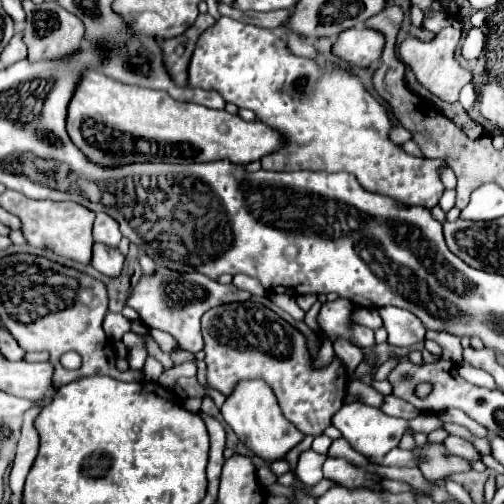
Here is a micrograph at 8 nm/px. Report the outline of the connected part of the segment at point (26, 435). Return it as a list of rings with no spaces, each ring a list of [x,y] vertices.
[[[39,406],[29,408],[23,414],[23,428],[21,428],[21,438],[17,444],[17,454],[13,460],[13,468],[11,468],[11,476],[9,476],[9,484],[15,496],[21,496],[23,492],[23,484],[25,484],[25,476],[33,466],[33,460],[37,456],[39,450],[39,434],[35,430],[35,418],[39,416]]]

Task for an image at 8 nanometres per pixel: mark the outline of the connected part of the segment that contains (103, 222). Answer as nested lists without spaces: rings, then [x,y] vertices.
[[[97,212],[95,224],[93,224],[93,238],[95,238],[97,242],[101,242],[101,244],[117,246],[117,244],[119,244],[119,240],[121,240],[119,224],[117,224],[109,214]]]

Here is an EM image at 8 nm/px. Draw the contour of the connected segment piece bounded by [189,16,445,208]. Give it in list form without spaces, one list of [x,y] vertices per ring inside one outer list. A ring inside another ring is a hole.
[[[221,18],[215,26],[211,26],[209,30],[205,30],[199,40],[197,40],[197,48],[195,48],[195,54],[191,58],[191,64],[189,64],[189,86],[191,88],[203,88],[203,90],[215,90],[219,92],[225,102],[233,102],[237,108],[249,108],[257,114],[257,118],[269,126],[273,126],[275,130],[279,130],[285,138],[287,138],[287,144],[275,152],[275,154],[269,154],[265,158],[261,158],[261,164],[263,164],[263,170],[275,170],[275,172],[295,172],[295,170],[323,170],[323,172],[349,172],[349,174],[355,174],[359,178],[359,182],[369,190],[369,192],[377,192],[377,194],[385,194],[385,196],[391,196],[407,206],[425,206],[425,208],[433,208],[437,206],[445,186],[439,178],[439,164],[431,164],[431,160],[427,158],[417,158],[417,156],[411,156],[407,154],[401,146],[379,146],[379,140],[387,140],[389,138],[389,130],[391,130],[391,120],[389,120],[389,112],[387,108],[377,102],[377,98],[373,94],[369,94],[361,80],[357,76],[351,74],[349,68],[345,66],[339,66],[339,64],[329,64],[329,62],[319,62],[319,60],[311,60],[309,58],[299,58],[295,56],[293,52],[287,50],[287,46],[283,44],[283,40],[279,36],[275,36],[271,30],[265,30],[265,28],[257,28],[257,26],[251,26],[251,24],[243,24],[239,20],[233,20],[233,18]]]

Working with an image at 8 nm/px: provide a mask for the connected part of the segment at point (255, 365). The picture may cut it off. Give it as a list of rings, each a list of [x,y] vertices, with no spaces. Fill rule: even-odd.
[[[253,300],[221,304],[203,314],[201,332],[207,354],[207,378],[213,388],[229,396],[239,380],[263,378],[273,388],[285,418],[303,434],[319,436],[331,426],[333,414],[347,396],[347,370],[341,360],[333,360],[329,368],[313,370],[305,336],[273,310]]]

